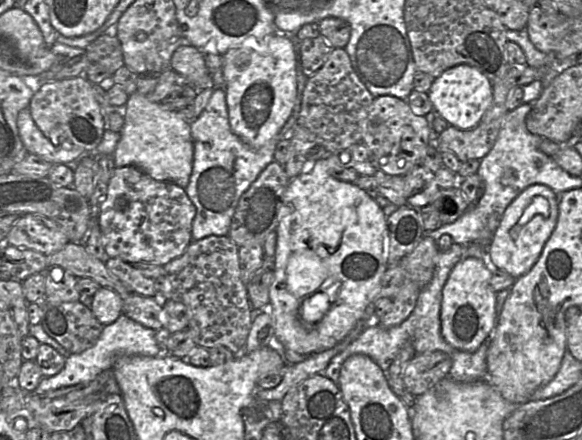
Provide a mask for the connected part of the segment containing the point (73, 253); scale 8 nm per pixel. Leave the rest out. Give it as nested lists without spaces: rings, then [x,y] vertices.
[[[67,243],[59,251],[47,256],[48,267],[60,267],[77,278],[91,278],[101,287],[114,290],[125,299],[131,293],[128,286],[123,284],[117,277],[110,274],[105,261],[99,260],[89,254],[83,243]]]

